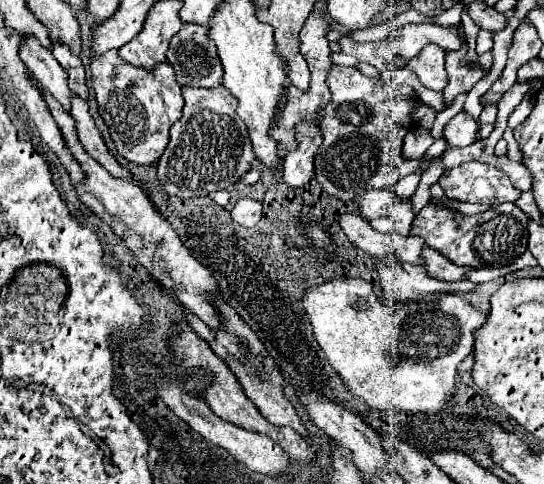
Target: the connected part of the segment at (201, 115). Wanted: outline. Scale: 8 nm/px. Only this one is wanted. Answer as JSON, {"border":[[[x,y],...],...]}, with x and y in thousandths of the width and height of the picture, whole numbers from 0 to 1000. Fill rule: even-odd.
{"border":[[[412,176],[393,180],[393,184],[335,180],[335,196],[342,209],[335,242],[316,258],[313,295],[290,333],[294,382],[305,399],[313,399],[320,407],[338,407],[338,411],[342,407],[375,407],[375,403],[386,403],[393,395],[419,390],[463,345],[463,333],[471,329],[463,300],[460,300],[460,287],[456,287],[452,254],[434,238],[434,217],[438,217],[434,200],[423,196],[423,188]]]}

